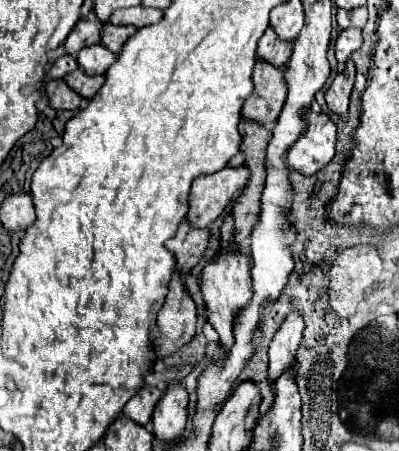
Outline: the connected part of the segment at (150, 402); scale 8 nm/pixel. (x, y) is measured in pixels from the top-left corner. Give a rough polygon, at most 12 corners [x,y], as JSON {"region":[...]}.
{"region":[[146,385],[124,405],[124,415],[150,425],[164,393]]}

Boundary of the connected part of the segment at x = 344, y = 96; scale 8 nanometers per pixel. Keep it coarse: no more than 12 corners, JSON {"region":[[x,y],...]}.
{"region":[[354,61],[334,77],[326,103],[336,115],[346,115],[354,87]]}

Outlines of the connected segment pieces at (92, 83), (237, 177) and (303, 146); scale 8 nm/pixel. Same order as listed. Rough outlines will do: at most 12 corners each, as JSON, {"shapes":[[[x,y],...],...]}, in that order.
{"shapes":[[[72,71],[66,81],[76,93],[92,99],[104,85],[104,75]],[[226,167],[192,183],[188,221],[208,227],[250,179]],[[302,109],[306,131],[286,165],[314,175],[334,157],[336,125]]]}

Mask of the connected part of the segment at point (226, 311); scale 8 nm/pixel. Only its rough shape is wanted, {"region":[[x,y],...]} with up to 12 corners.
{"region":[[234,243],[200,275],[208,321],[228,353],[252,299],[250,259]]}

